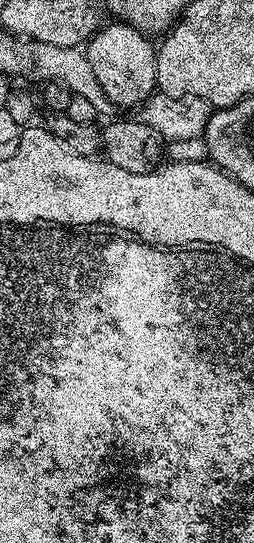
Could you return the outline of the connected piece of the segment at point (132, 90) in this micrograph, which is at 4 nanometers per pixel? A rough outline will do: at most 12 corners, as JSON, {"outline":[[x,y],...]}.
{"outline":[[126,22],[99,29],[86,53],[116,108],[157,89],[155,45]]}

